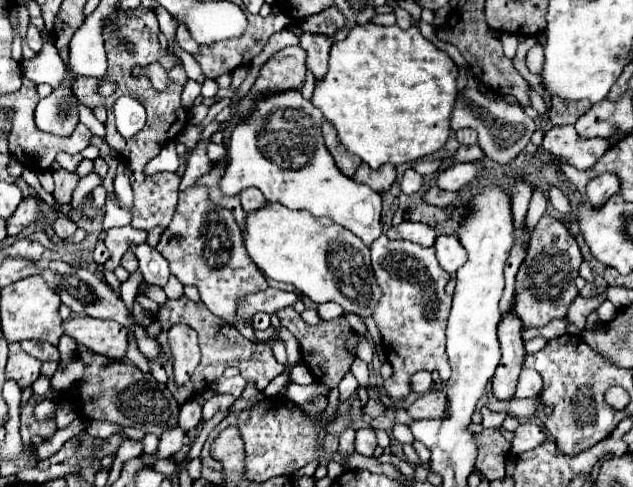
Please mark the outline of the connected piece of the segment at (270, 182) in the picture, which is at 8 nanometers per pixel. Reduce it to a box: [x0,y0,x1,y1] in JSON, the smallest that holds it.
[220,91,382,247]

